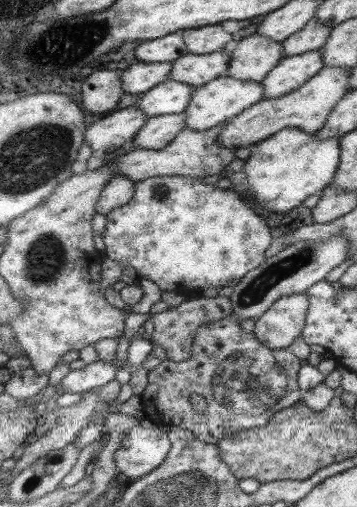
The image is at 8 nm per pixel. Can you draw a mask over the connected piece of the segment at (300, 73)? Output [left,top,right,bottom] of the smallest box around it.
[262,48,325,99]

